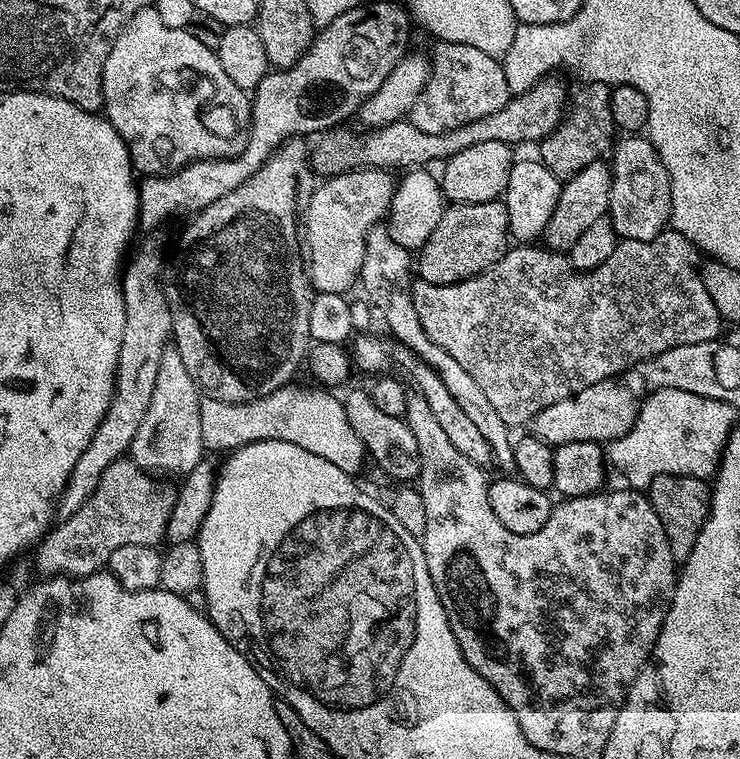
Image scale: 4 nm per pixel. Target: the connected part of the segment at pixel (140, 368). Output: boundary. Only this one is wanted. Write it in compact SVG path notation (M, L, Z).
M156 240L146 241L134 252L131 253L132 261L130 256L122 272L126 326L122 330L122 350L118 354L114 394L102 422L98 422L98 430L94 430L94 438L90 438L90 446L82 450L78 462L74 462L74 470L70 470L66 486L54 508L55 515L60 518L74 514L74 510L83 506L86 498L92 496L98 486L106 466L121 459L129 451L150 404L159 359L172 334L172 315L166 302L162 279L166 268L166 252L164 256Z

